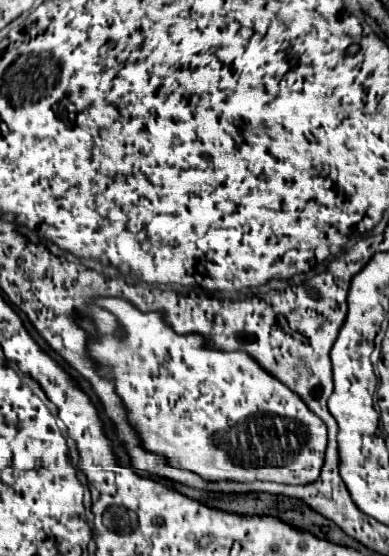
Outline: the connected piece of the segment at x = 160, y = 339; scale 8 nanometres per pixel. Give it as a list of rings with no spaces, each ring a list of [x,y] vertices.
[[[96,298],[94,304],[98,308],[104,308],[108,312],[112,312],[122,328],[120,334],[108,334],[102,336],[96,332],[96,324],[92,320],[92,316],[88,314],[76,314],[74,320],[76,324],[80,324],[80,328],[84,328],[84,332],[88,334],[88,356],[94,360],[96,364],[96,372],[100,372],[100,378],[106,378],[110,382],[114,382],[114,388],[122,400],[122,406],[126,410],[126,420],[132,426],[132,430],[138,434],[140,446],[152,454],[160,454],[168,460],[170,466],[180,468],[180,470],[190,470],[198,476],[202,476],[208,482],[220,482],[220,480],[236,480],[236,482],[254,482],[254,480],[262,480],[262,482],[280,482],[280,484],[294,484],[294,486],[304,486],[310,484],[318,478],[320,468],[324,464],[324,450],[326,450],[326,424],[300,400],[300,396],[296,396],[288,386],[284,386],[280,380],[276,380],[274,376],[270,376],[268,372],[264,372],[264,368],[260,368],[260,364],[256,364],[256,360],[252,360],[246,352],[220,352],[220,350],[212,350],[206,346],[204,336],[198,334],[176,334],[166,322],[164,322],[164,314],[162,312],[140,312],[136,310],[128,300],[122,298]]]

